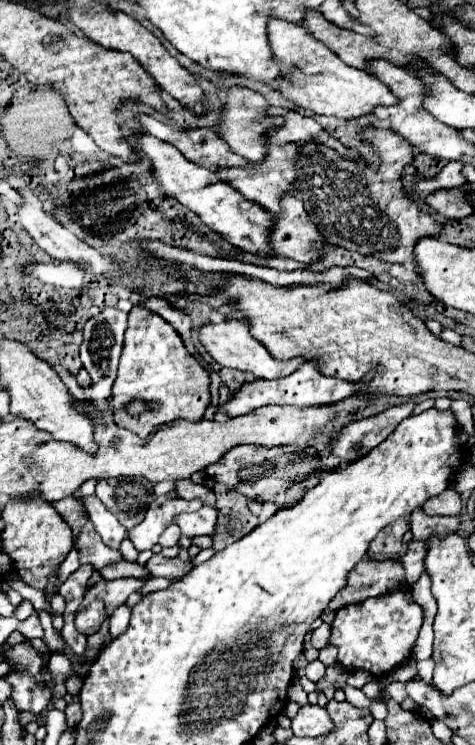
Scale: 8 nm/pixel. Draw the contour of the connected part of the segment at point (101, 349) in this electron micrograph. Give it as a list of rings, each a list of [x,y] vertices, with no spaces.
[[[106,307],[98,315],[90,317],[82,329],[82,345],[80,345],[80,359],[84,363],[84,369],[92,377],[92,387],[90,387],[90,399],[104,403],[110,395],[110,387],[116,379],[116,369],[118,369],[118,357],[122,353],[122,343],[124,343],[124,331],[126,331],[126,313],[116,309],[116,307]]]

